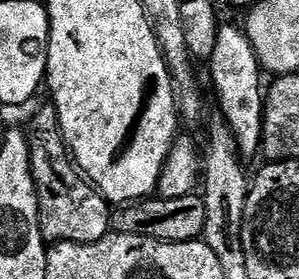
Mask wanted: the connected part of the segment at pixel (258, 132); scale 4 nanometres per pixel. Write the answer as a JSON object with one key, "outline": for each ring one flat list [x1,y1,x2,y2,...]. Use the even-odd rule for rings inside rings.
{"outline":[[221,24,218,31,218,44,214,47,214,55,210,58,212,65,212,79,216,83,216,93,220,99,222,116,231,127,232,133,236,136,236,142,240,147,240,156,245,159,251,159,255,153,259,154,262,149,264,139,264,98,266,96,266,78,265,70,260,67,260,60,247,32,236,25]]}

